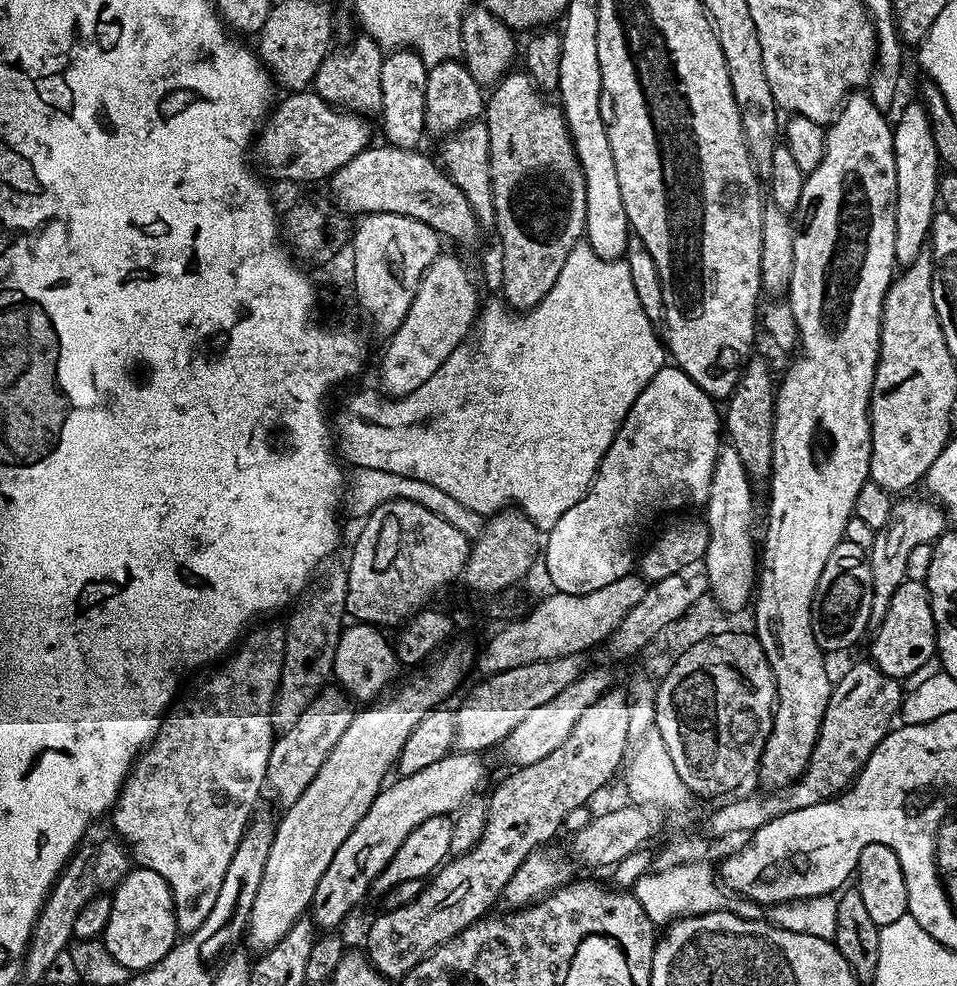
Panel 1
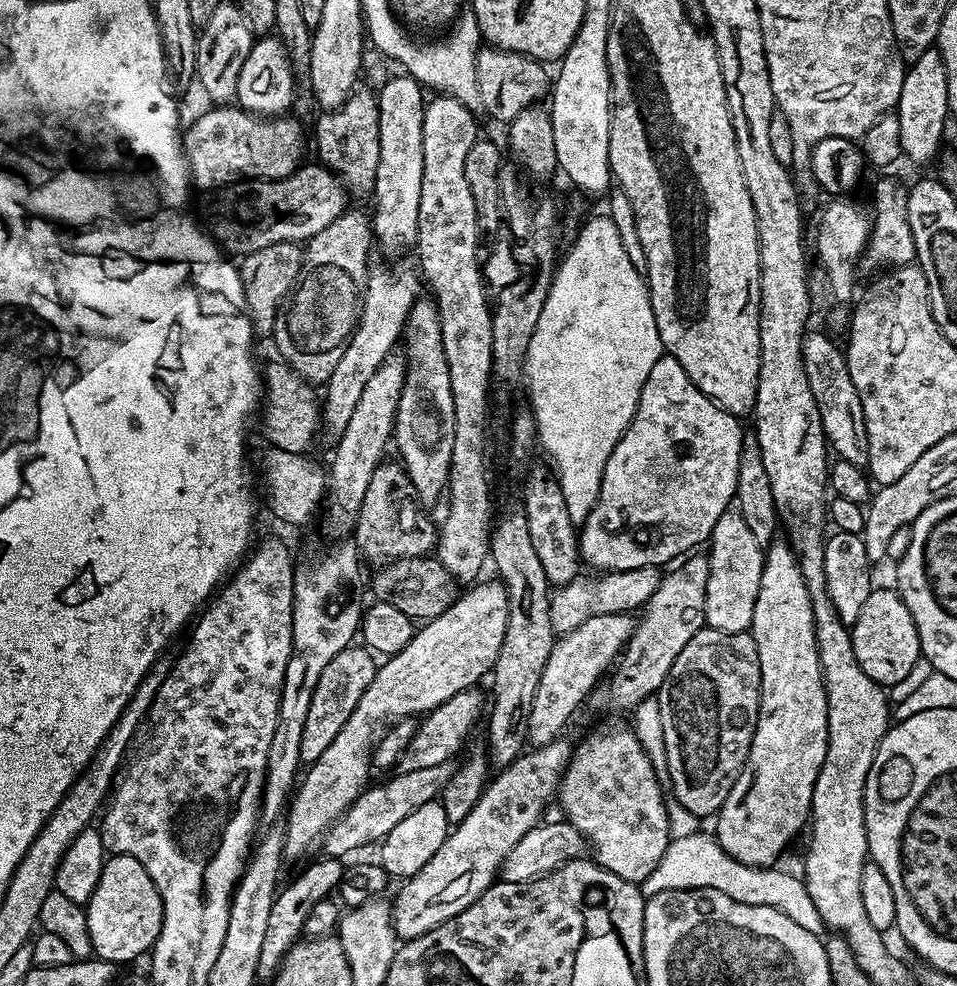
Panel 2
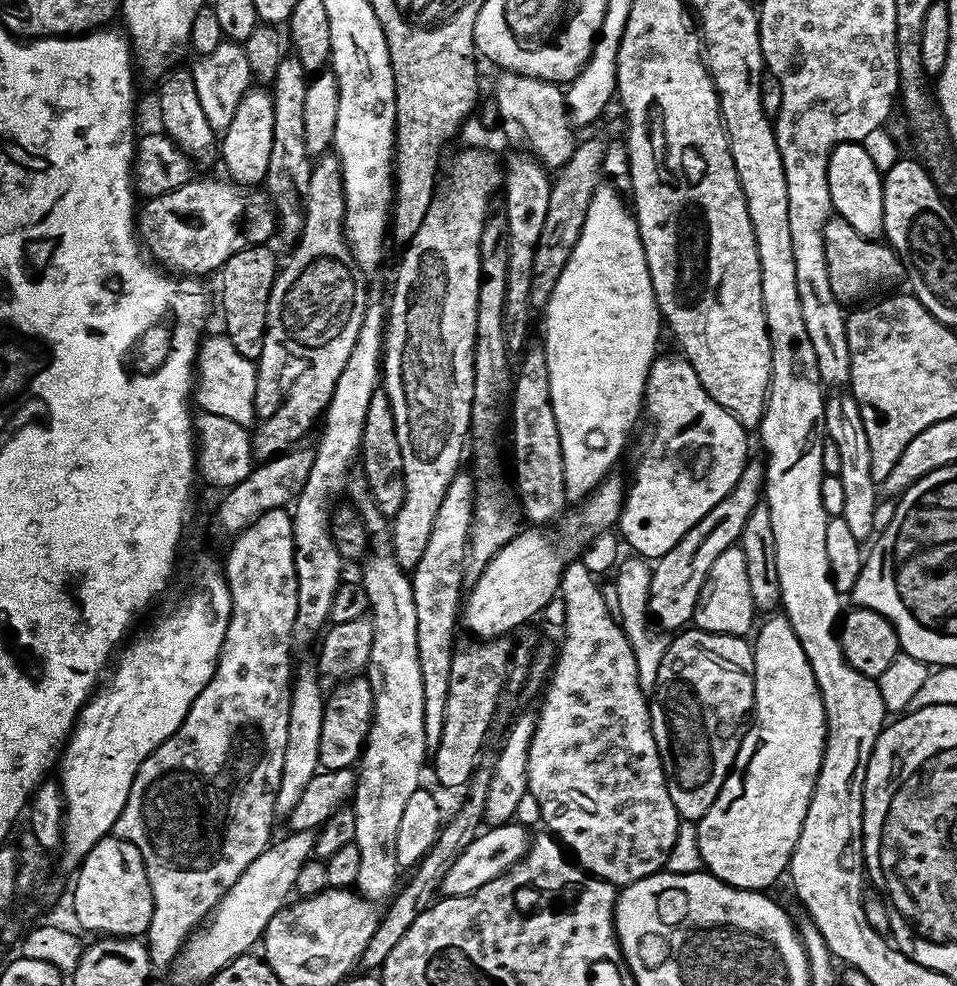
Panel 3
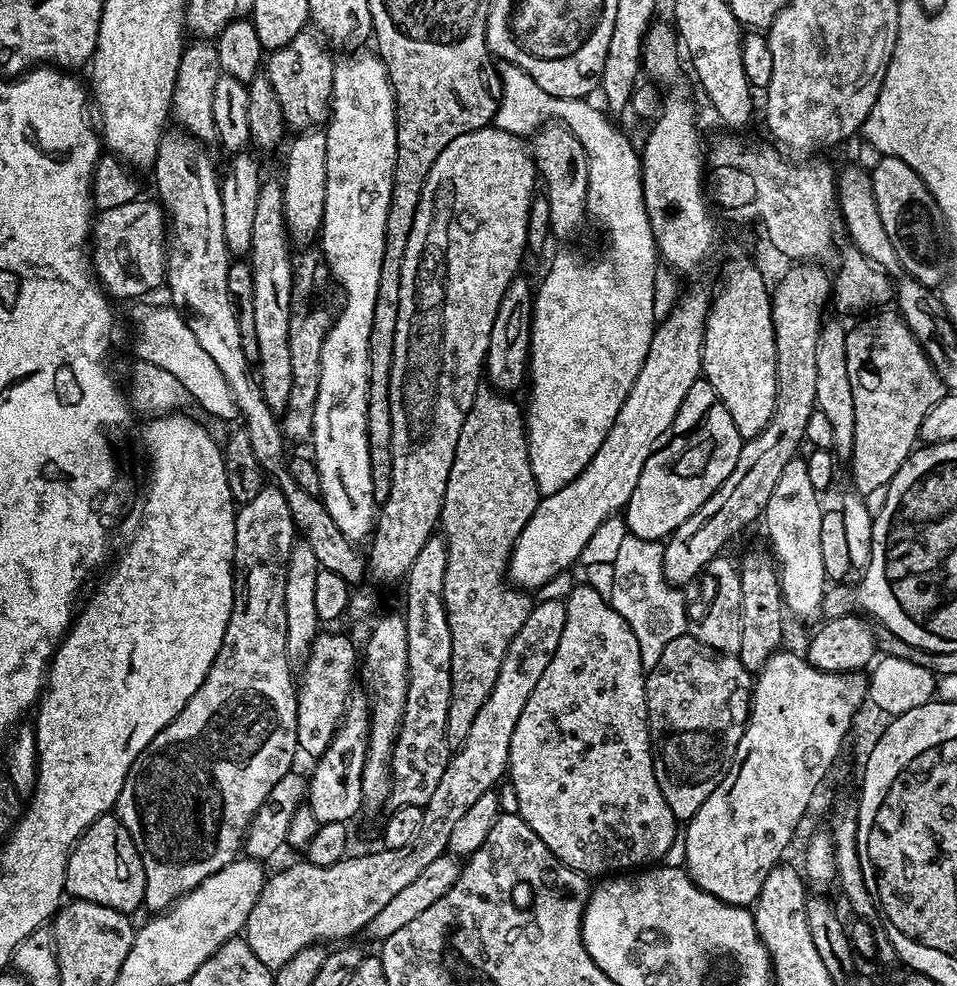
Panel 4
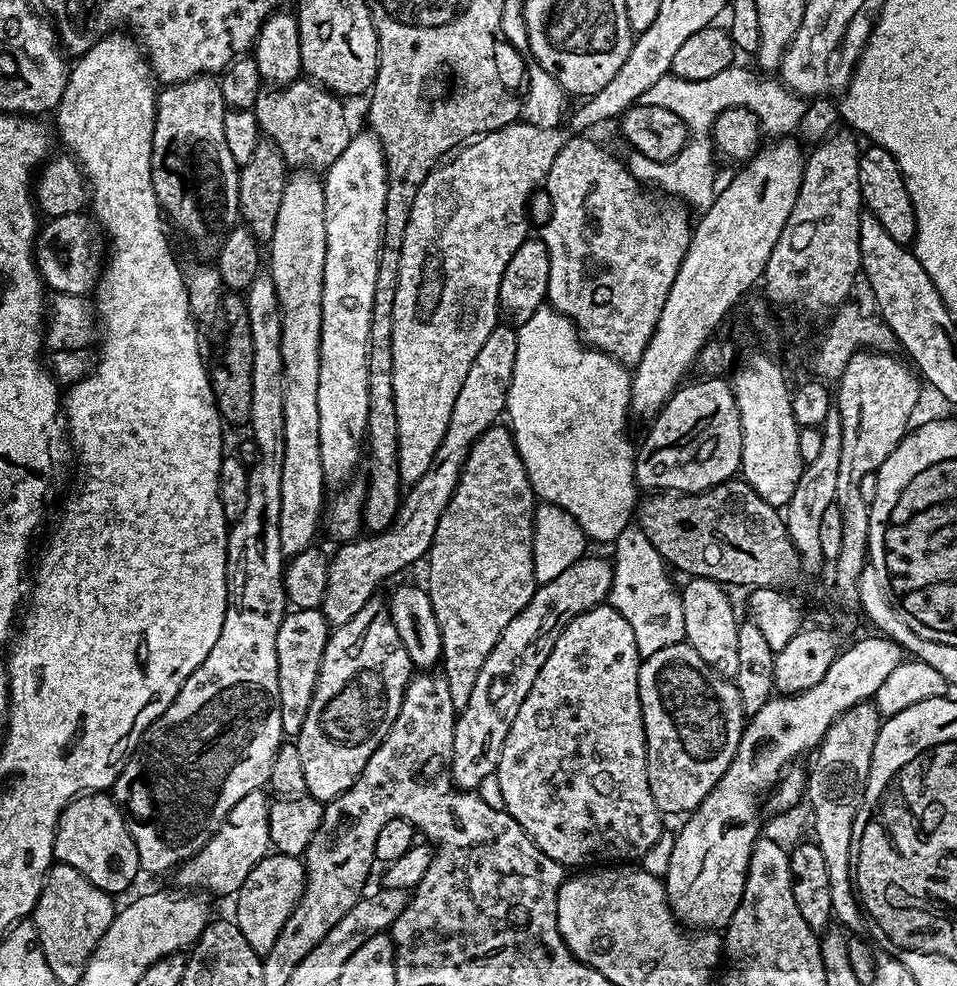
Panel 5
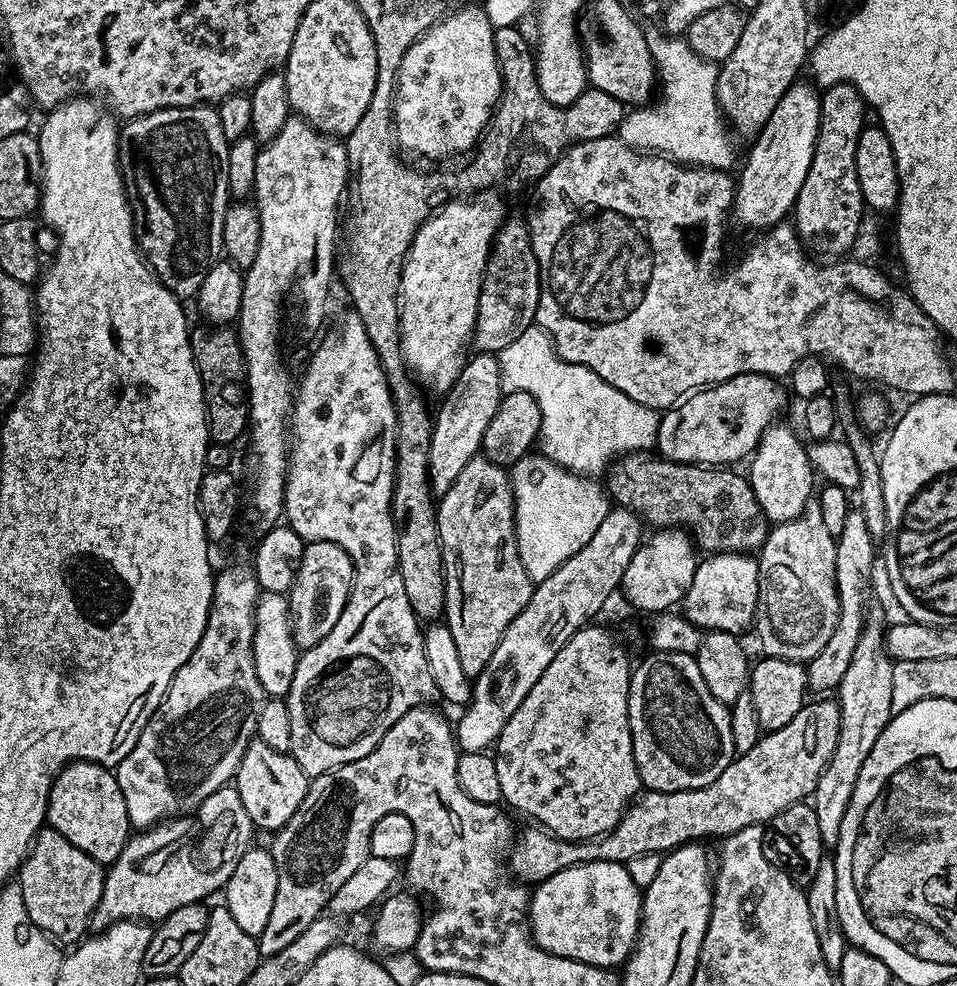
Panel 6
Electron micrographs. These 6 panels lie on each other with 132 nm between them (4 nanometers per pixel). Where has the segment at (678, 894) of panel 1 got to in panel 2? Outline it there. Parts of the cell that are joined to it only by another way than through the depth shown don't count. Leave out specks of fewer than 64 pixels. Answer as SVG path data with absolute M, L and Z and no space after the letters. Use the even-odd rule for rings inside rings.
M704 830L688 834L686 837L671 837L666 846L666 854L662 854L662 858L654 866L650 878L646 878L642 885L645 897L658 894L662 890L694 890L695 888L722 890L722 894L734 898L736 902L746 902L750 906L774 906L774 910L782 910L782 914L786 914L786 918L798 922L798 926L803 926L807 932L815 936L820 936L825 931L822 914L818 914L814 901L810 899L810 890L806 890L803 879L799 875L791 876L790 873L783 872L780 866L767 868L746 866L742 862L730 858L730 854L726 854L726 850L722 850L722 846L716 841L715 835L708 833L707 836Z

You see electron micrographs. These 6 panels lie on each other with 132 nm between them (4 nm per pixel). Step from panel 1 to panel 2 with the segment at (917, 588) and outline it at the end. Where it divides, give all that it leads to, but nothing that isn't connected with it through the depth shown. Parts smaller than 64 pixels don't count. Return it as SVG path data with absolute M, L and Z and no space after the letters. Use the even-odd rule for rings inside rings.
M873 587L872 593L862 605L858 618L850 625L850 631L854 646L854 658L858 662L858 666L862 666L862 670L866 670L866 674L878 685L891 686L902 682L902 678L906 678L906 673L914 666L914 662L918 662L922 658L918 626L914 626L914 618L910 618L910 610L906 610L906 602L902 602L895 587Z

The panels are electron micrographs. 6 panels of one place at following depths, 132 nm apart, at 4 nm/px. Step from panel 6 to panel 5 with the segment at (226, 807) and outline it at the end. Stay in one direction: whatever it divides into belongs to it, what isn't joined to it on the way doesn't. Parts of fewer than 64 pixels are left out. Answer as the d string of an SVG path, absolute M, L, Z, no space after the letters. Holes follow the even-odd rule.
M264 788L250 790L250 794L246 794L246 798L242 798L242 802L238 802L238 806L234 806L234 810L230 810L230 814L226 814L220 829L206 842L206 846L202 846L202 850L198 854L194 854L185 864L180 865L175 876L177 875L177 882L184 887L181 889L200 890L196 888L205 888L208 892L217 892L220 896L229 895L228 897L239 892L242 882L246 882L246 874L250 874L250 870L254 870L254 866L258 866L258 862L262 862L262 858L269 855L272 842L270 818L268 817L269 807L270 796Z

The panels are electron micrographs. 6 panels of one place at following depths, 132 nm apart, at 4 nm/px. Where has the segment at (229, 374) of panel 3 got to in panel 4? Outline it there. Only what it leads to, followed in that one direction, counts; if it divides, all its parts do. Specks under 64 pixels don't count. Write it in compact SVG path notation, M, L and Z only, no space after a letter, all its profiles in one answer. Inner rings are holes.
M132 302L127 305L128 316L136 327L136 337L132 340L132 356L137 360L145 359L146 362L152 362L174 374L192 395L195 407L200 407L202 411L209 412L220 420L236 420L238 415L230 387L221 370L218 370L217 363L198 344L183 313L173 306L163 308L160 304L144 303L148 302Z

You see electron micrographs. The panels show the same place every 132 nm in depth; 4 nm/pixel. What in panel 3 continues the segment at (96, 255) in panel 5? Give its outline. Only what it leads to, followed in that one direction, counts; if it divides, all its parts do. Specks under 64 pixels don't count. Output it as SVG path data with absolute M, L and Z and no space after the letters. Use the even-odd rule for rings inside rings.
M193 178L178 186L178 190L145 199L138 208L138 236L147 255L159 267L184 278L204 278L207 277L207 272L219 273L224 263L234 254L238 254L238 250L253 248L256 244L268 244L277 228L276 214L272 210L267 191L234 184L227 178Z

